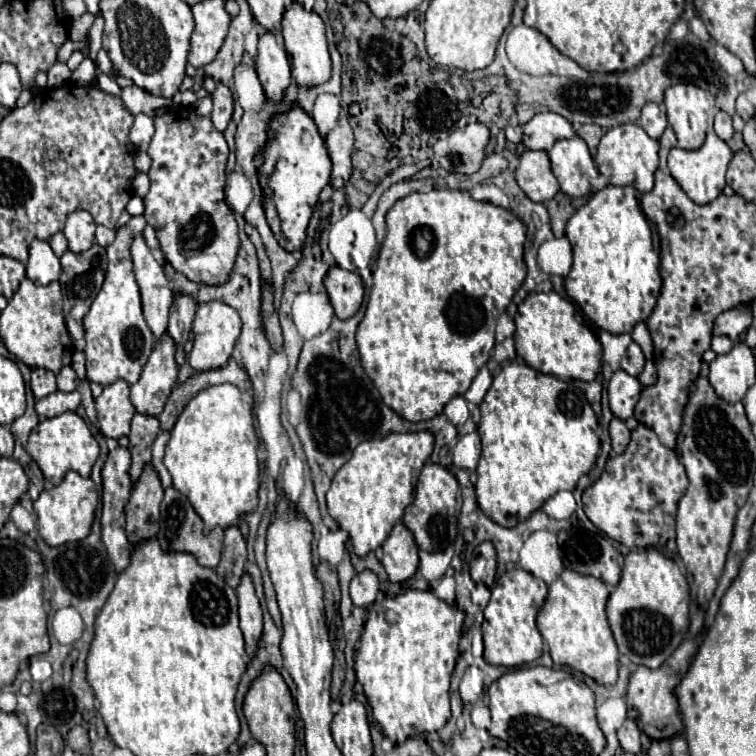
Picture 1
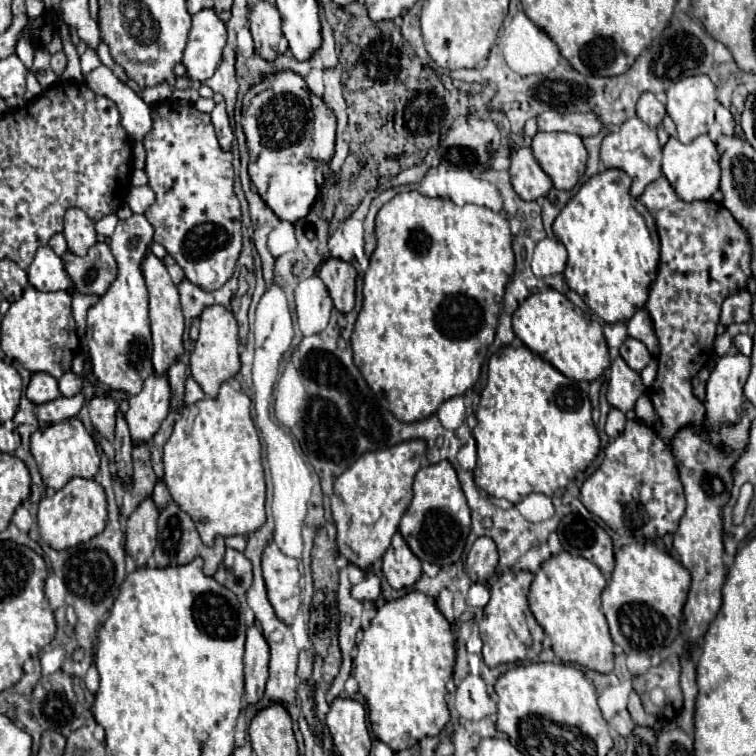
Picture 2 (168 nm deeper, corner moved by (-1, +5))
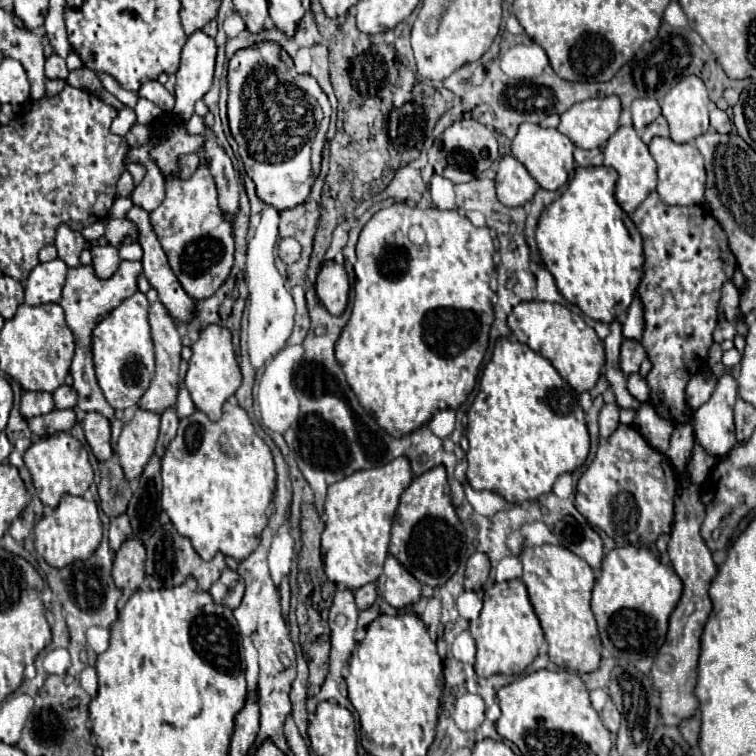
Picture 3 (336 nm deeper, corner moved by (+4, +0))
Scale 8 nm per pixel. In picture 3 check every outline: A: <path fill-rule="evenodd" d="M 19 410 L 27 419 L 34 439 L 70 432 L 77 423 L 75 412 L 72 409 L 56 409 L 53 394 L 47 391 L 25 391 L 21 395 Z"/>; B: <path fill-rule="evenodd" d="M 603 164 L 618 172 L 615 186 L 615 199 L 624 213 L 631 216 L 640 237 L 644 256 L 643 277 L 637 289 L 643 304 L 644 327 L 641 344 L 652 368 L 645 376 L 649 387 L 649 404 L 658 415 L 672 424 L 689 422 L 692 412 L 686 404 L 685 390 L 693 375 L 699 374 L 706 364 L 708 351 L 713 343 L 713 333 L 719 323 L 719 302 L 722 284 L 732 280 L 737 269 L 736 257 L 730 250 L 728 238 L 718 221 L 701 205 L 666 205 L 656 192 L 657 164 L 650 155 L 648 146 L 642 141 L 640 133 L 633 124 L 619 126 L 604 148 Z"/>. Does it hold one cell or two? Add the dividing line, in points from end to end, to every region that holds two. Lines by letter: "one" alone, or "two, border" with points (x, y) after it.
A: two, border (54, 407), (50, 412), (32, 416), (27, 420)
B: two, border (655, 190), (633, 211), (631, 216)

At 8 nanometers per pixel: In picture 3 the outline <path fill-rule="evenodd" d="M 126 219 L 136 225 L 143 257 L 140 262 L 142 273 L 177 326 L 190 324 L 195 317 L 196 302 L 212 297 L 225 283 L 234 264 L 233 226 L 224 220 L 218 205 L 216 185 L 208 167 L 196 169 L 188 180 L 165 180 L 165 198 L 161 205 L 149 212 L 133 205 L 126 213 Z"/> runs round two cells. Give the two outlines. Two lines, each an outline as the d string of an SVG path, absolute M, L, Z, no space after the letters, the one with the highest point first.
M209 168L196 169L188 180L166 178L164 201L150 212L150 222L184 291L196 302L212 297L231 273L235 241L233 226L224 220L218 205Z
M133 205L133 207L126 213L126 219L132 221L133 225L136 225L138 238L136 241L141 245L143 252L143 257L140 262L140 267L142 273L145 275L148 283L150 283L152 289L156 291L159 301L161 301L168 311L168 315L172 317L177 326L190 324L195 317L196 301L192 299L184 291L182 285L178 281L176 275L172 271L169 261L166 258L166 253L158 241L158 236L154 232L150 222L150 212Z

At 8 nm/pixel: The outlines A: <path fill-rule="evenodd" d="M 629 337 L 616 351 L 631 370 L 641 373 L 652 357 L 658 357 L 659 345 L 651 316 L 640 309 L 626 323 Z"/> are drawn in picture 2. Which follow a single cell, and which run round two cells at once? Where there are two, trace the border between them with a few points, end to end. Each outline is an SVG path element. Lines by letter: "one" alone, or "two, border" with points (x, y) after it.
A: two, border (629, 337), (642, 341), (652, 356)

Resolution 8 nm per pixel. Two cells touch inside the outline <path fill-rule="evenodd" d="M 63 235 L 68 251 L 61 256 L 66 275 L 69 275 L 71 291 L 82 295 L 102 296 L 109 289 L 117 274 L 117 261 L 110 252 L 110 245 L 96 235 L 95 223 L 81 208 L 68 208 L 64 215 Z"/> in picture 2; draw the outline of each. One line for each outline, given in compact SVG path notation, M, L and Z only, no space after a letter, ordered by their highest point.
M68 208L64 215L63 235L67 240L68 251L77 256L85 256L96 243L95 223L81 208Z
M97 239L85 256L67 251L61 261L69 275L71 291L82 295L102 296L117 274L117 261L103 239Z

